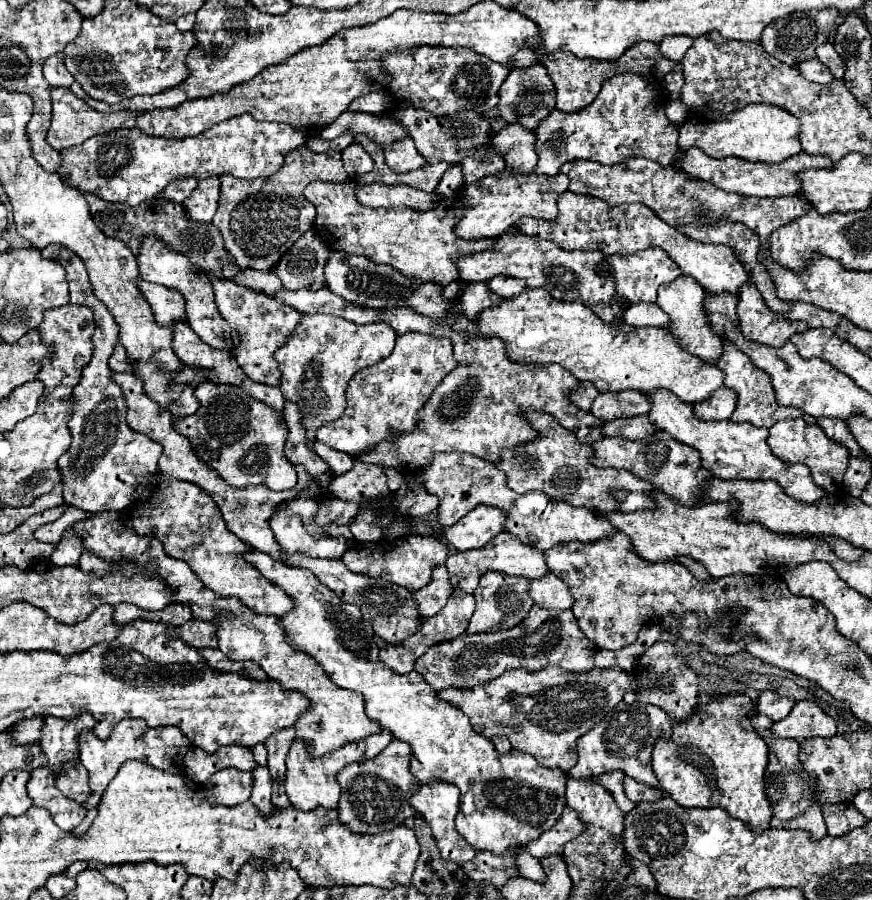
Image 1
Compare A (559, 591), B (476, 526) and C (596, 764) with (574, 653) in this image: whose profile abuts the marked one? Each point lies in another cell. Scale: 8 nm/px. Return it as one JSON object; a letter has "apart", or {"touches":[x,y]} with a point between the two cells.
{"A":{"touches":[551,609]},"B":"apart","C":"apart"}

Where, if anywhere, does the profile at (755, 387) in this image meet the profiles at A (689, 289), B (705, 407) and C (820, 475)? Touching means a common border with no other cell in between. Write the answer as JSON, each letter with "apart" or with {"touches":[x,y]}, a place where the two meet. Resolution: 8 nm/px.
{"A":{"touches":[720,352]},"B":{"touches":[736,398]},"C":{"touches":[785,419]}}

